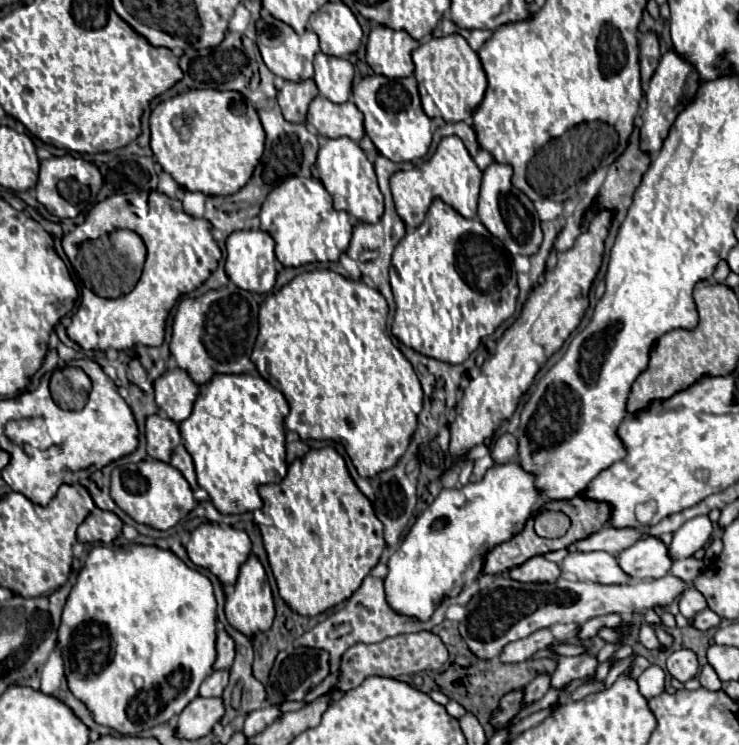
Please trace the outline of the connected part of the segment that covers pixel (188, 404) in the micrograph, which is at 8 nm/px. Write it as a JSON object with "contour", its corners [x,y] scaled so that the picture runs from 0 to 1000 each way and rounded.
{"contour":[[[245,494],[226,497],[210,513],[210,540],[226,556],[229,564],[245,569],[256,561],[261,540],[267,534],[267,515]]]}

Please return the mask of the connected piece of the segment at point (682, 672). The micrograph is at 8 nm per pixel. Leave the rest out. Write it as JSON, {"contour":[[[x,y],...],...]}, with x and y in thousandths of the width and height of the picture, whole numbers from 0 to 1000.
{"contour":[[[930,870],[908,875],[908,881],[903,883],[903,899],[919,915],[930,915],[930,913],[940,910],[946,902],[943,878],[938,872],[930,872]]]}

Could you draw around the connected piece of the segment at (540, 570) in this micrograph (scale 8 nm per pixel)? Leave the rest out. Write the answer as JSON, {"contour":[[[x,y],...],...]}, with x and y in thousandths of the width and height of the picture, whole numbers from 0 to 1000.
{"contour":[[[721,746],[710,757],[689,765],[689,776],[700,781],[751,781],[759,773],[759,762],[735,746]]]}

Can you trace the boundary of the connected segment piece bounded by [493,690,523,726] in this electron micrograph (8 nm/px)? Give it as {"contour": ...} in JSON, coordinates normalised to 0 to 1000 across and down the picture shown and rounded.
{"contour":[[[697,926],[697,929],[689,929],[689,932],[681,934],[681,940],[675,945],[675,953],[667,961],[667,969],[673,974],[683,974],[705,953],[705,934],[708,934],[705,926]]]}

